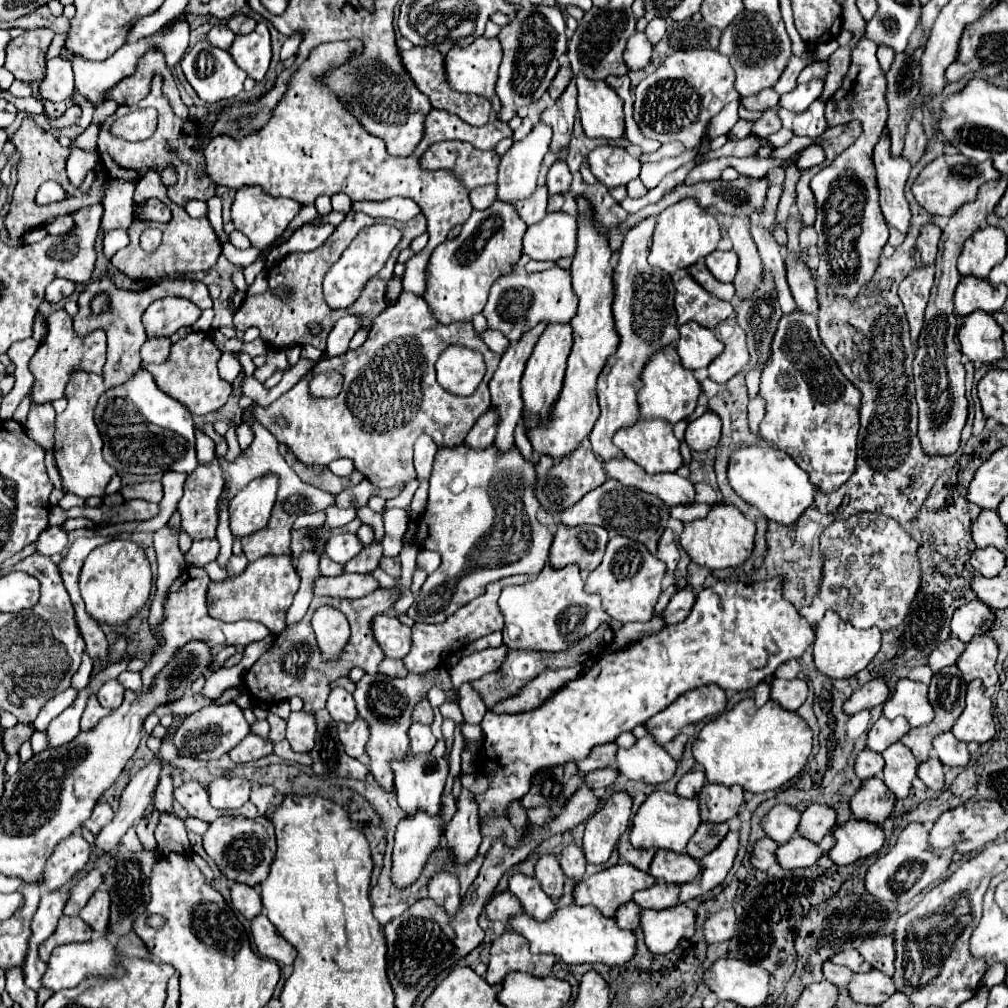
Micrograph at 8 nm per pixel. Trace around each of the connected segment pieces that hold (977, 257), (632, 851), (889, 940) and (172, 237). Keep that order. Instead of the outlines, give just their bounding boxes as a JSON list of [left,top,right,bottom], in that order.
[[959,227,1007,279],[619,839,655,873],[859,935,895,977],[111,199,221,279]]

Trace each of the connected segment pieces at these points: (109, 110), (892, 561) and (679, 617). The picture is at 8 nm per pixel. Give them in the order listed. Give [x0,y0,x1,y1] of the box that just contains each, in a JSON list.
[[92,100,119,125],[817,513,921,633],[663,587,695,625]]

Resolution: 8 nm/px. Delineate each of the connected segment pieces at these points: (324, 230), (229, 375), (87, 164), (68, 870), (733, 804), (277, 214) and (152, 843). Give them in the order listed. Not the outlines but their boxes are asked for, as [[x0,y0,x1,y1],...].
[[267,225,333,267],[217,352,241,384],[59,137,99,187],[43,831,91,889],[699,783,743,823],[231,189,303,249],[137,821,157,851]]

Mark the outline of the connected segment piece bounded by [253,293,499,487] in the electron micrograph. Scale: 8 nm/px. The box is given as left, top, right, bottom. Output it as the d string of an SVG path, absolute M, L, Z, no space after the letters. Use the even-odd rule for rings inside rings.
M401 293L395 305L389 305L373 319L369 337L359 349L319 361L293 389L267 408L257 405L253 413L301 463L329 465L333 459L349 457L367 481L377 487L393 487L417 477L413 467L413 443L419 435L433 437L437 449L463 443L475 421L489 409L487 383L497 363L499 355L489 351L471 323L443 325L423 299L413 297L413 293ZM453 343L481 351L487 363L481 385L469 397L447 393L435 377L439 353ZM321 371L337 371L343 375L343 391L335 399L311 397L309 381ZM277 417L285 419L285 425L275 423L279 421Z

